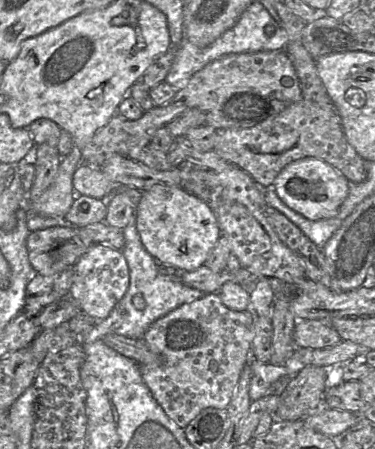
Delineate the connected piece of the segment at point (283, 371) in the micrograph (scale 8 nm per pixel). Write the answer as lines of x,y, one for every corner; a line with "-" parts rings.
254,358
249,360
249,366
252,372
249,386
252,401
274,394
274,383
278,379
293,377
300,370
300,365
295,365
292,361
285,365
273,365

